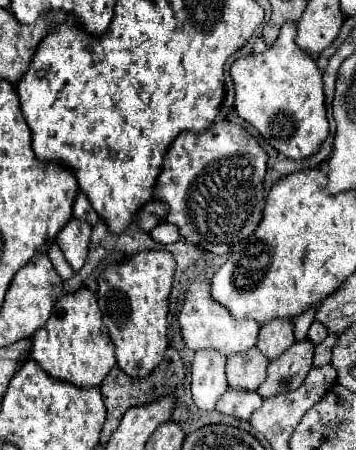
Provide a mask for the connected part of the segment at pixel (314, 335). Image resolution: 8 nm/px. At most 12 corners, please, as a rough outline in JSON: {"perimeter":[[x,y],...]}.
{"perimeter":[[315,321],[309,329],[309,339],[317,345],[327,337],[329,329]]}

